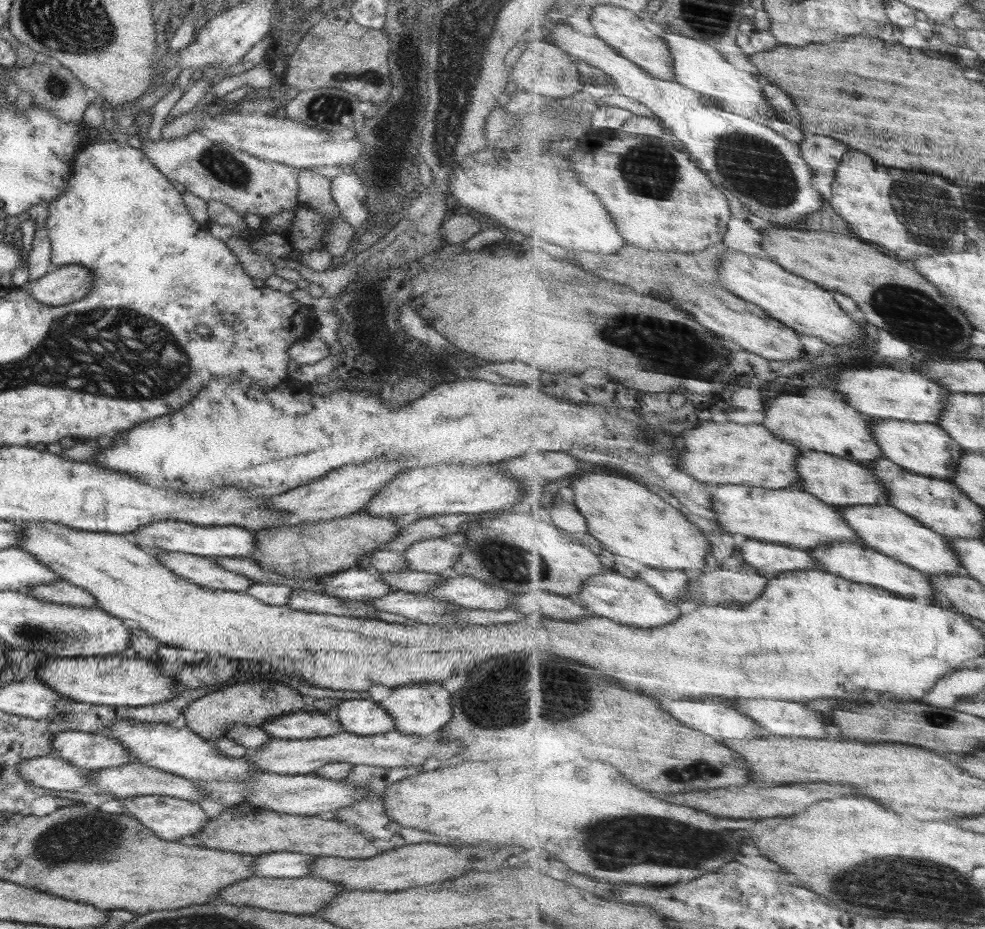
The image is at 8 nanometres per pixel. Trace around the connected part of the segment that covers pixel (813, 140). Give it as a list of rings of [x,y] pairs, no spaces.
[[[808,135],[800,145],[805,161],[818,172],[837,170],[847,154],[855,152],[851,146],[828,135]]]

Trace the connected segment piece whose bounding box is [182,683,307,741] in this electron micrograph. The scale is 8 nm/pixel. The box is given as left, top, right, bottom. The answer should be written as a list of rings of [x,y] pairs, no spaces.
[[[242,683],[224,686],[217,691],[197,698],[183,709],[182,713],[186,719],[186,727],[209,741],[222,737],[230,725],[260,726],[269,718],[306,710],[303,696],[284,684],[274,684],[270,687],[260,683]]]

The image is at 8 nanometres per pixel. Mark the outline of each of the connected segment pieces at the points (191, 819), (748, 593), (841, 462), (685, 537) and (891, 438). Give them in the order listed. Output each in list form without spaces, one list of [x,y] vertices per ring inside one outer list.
[[[161,795],[126,797],[123,805],[123,814],[133,816],[152,830],[158,838],[166,841],[178,841],[191,834],[196,834],[196,831],[200,830],[211,819],[208,814],[204,813],[199,802],[190,802],[181,798],[162,797]]]
[[[747,563],[737,570],[720,568],[692,579],[689,584],[690,600],[679,600],[677,604],[684,608],[684,612],[697,609],[700,604],[750,604],[758,601],[770,581],[756,567]]]
[[[806,451],[800,455],[798,471],[800,471],[804,491],[815,494],[828,504],[836,504],[841,507],[889,504],[889,492],[886,485],[879,480],[874,469],[868,467],[868,463],[838,457],[822,451]]]
[[[594,472],[594,474],[586,474],[586,476],[582,476],[582,478],[578,478],[576,482],[574,482],[574,490],[576,490],[576,504],[578,504],[578,508],[582,510],[582,514],[588,518],[588,524],[590,524],[590,532],[594,534],[596,539],[602,540],[604,544],[608,544],[607,548],[610,552],[614,554],[619,554],[622,556],[627,556],[633,558],[634,560],[648,566],[648,567],[656,567],[661,569],[680,569],[686,571],[688,569],[693,568],[704,568],[706,566],[706,558],[708,558],[708,554],[711,554],[713,551],[712,543],[710,539],[704,534],[702,530],[702,534],[700,534],[700,526],[696,526],[696,524],[692,524],[691,520],[680,510],[676,510],[672,504],[668,504],[668,502],[664,502],[664,498],[658,496],[658,494],[654,493],[652,490],[649,490],[643,482],[640,480],[636,480],[632,478],[630,480],[630,476],[620,476],[620,472]]]
[[[898,419],[877,420],[873,435],[883,448],[884,454],[910,472],[953,480],[960,460],[967,450],[952,435],[937,423],[919,423]]]

